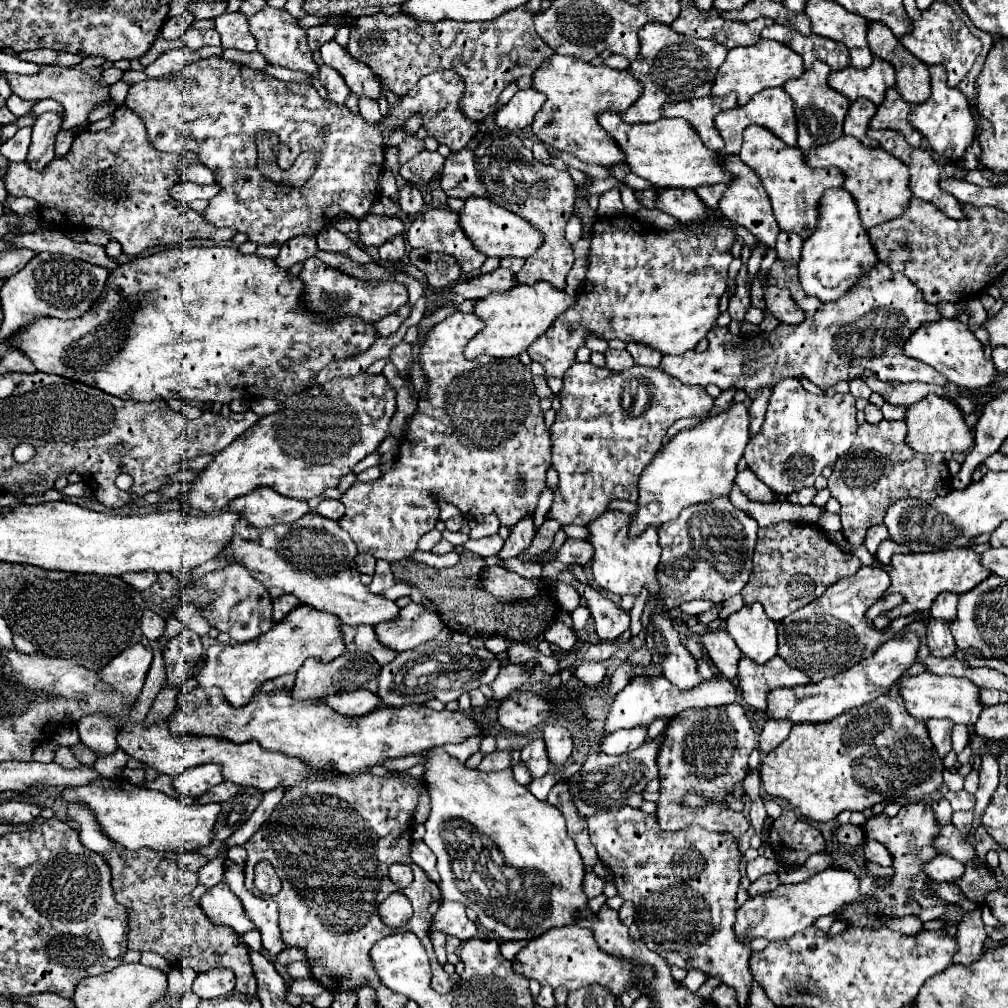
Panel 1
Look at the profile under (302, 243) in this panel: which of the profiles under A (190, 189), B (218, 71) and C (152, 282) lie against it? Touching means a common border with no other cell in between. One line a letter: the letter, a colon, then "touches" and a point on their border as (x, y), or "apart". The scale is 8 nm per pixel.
A: apart
B: touches (298, 235)
C: touches (279, 267)

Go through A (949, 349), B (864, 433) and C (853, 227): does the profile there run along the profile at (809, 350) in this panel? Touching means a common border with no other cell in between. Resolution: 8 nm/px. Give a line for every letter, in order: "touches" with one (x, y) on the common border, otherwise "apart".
A: touches (920, 359)
B: apart
C: touches (836, 299)

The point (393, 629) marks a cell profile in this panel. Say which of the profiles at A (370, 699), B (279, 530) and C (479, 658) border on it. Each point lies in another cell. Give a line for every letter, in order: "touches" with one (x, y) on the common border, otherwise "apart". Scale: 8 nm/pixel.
A: apart
B: touches (389, 621)
C: touches (416, 645)

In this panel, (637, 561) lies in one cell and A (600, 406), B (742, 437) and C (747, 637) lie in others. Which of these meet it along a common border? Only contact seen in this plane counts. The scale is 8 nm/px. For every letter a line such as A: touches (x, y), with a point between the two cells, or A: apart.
A: touches (597, 518)
B: touches (638, 535)
C: apart

